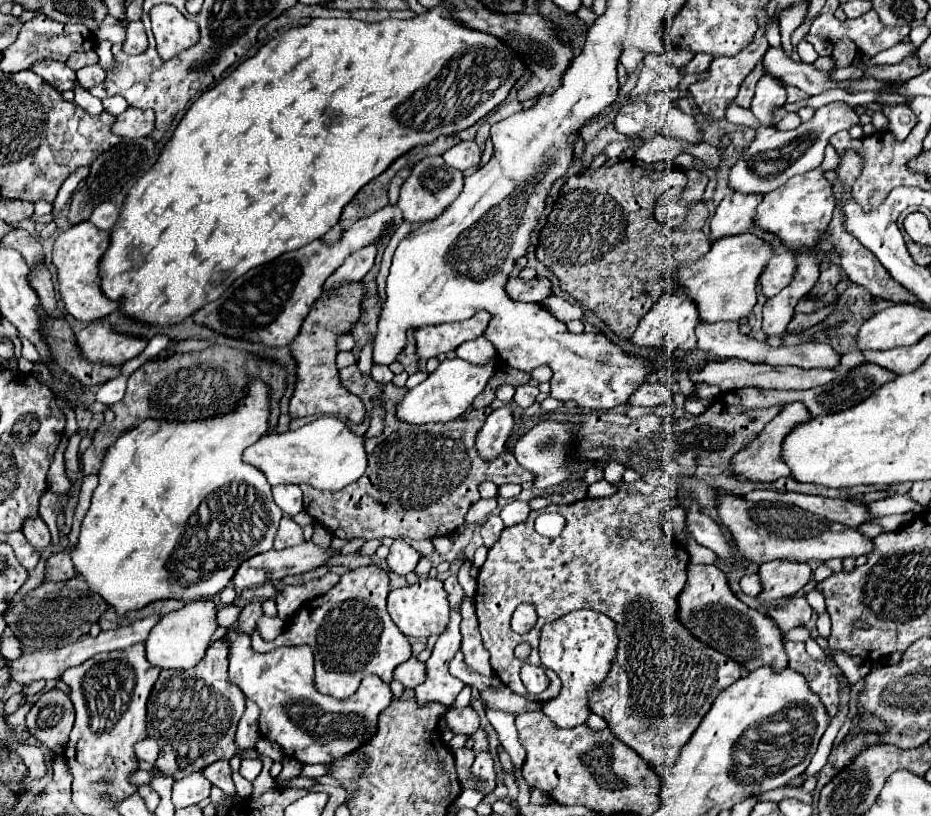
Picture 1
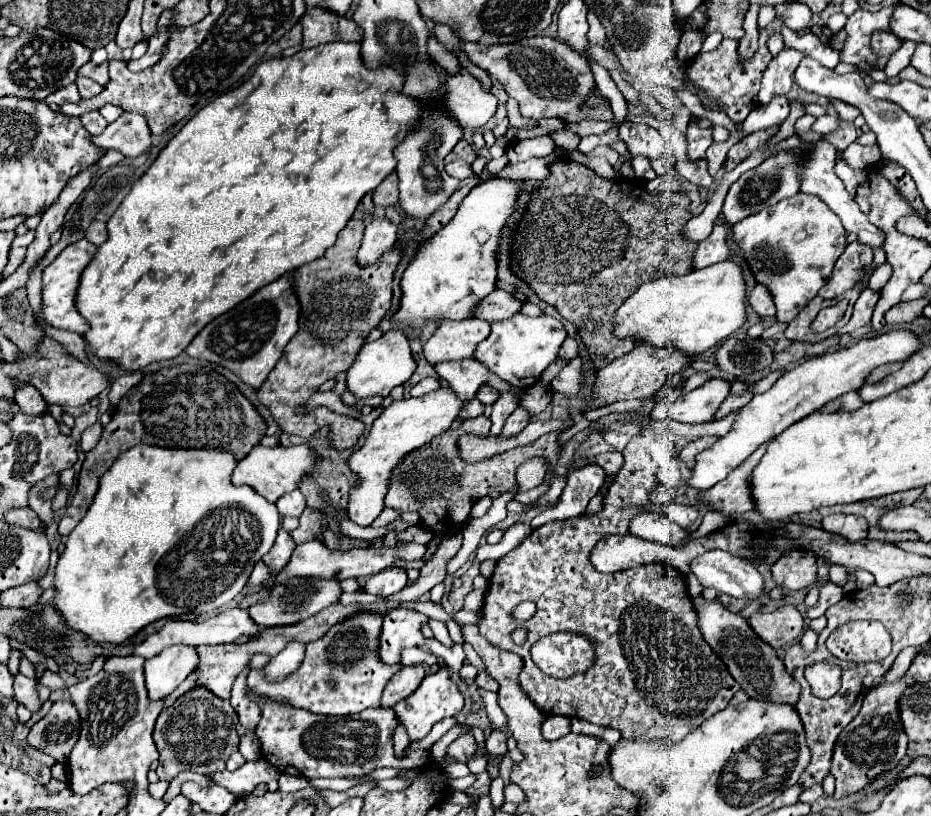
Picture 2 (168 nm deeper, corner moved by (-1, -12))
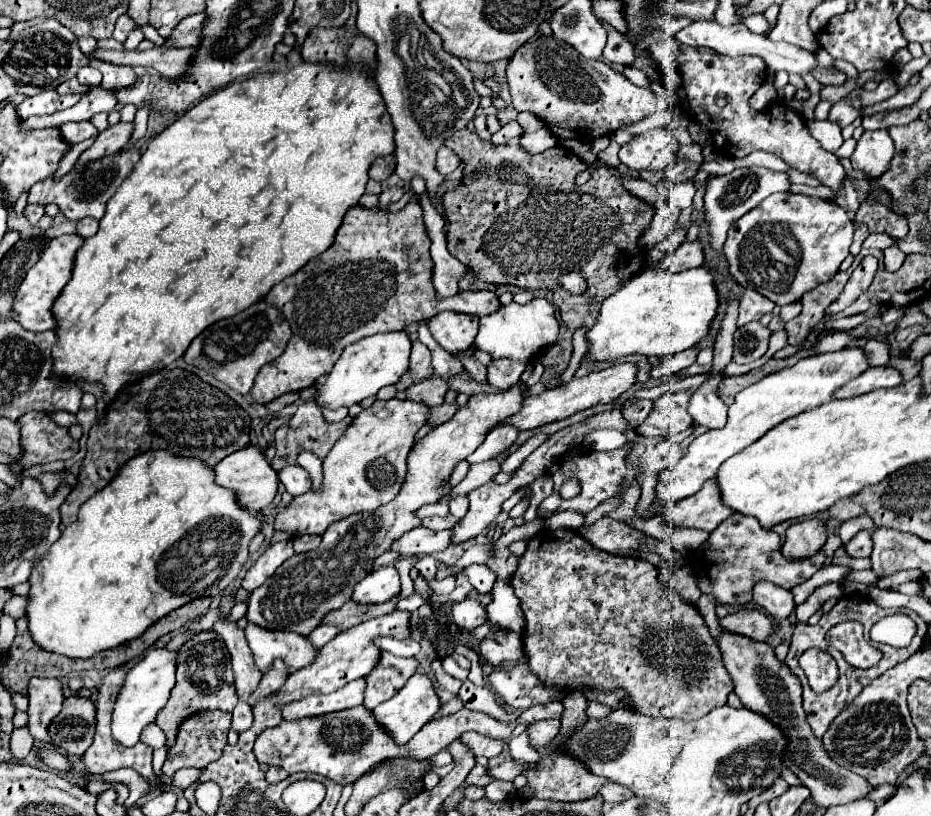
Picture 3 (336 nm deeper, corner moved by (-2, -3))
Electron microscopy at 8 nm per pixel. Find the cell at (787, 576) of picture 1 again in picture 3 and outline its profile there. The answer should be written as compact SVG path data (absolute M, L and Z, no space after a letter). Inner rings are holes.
M820 517L792 523L786 531L786 541L782 551L788 559L804 559L814 555L828 539L826 523Z

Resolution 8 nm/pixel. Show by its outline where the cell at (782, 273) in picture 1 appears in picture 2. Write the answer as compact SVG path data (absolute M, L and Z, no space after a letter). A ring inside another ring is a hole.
M757 284L749 296L749 304L751 308L759 314L759 316L775 316L775 304L773 304L773 296L767 288L767 284Z

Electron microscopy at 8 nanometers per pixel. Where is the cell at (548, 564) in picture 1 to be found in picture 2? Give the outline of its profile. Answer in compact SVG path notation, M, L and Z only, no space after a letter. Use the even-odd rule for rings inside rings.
M641 432L635 436L629 446L623 450L625 466L615 476L615 482L611 484L609 492L605 494L603 508L597 514L581 514L577 518L569 520L555 520L547 522L541 528L535 528L515 550L505 554L501 560L497 560L495 572L489 578L489 590L481 608L479 618L479 634L493 646L515 652L523 660L523 670L519 674L519 686L529 696L529 700L547 716L559 714L569 718L581 718L605 728L615 728L621 732L621 738L625 740L669 740L679 742L683 740L691 730L701 726L703 720L711 718L715 712L723 710L731 696L741 688L735 678L727 672L725 664L715 656L715 652L709 648L709 644L703 640L699 628L697 628L697 616L691 602L691 596L687 594L687 582L685 574L675 570L673 566L663 562L643 564L629 570L603 574L597 572L591 564L591 550L599 540L613 534L629 534L629 524L635 516L647 512L645 504L649 504L649 494L657 486L657 472L639 470L639 456L645 454L645 446L651 442L651 432ZM531 601L537 606L537 612L533 618L519 622L513 618L511 610L519 602ZM519 626L525 626L531 636L527 636L527 642L523 646L517 646L511 640L511 632ZM571 630L579 634L587 634L595 640L595 666L587 670L587 674L576 674L575 678L559 680L549 678L543 674L535 662L531 660L531 646L553 632Z

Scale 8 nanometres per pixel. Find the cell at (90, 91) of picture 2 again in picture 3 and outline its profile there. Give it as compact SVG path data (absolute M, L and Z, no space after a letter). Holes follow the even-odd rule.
M88 65L88 67L82 67L82 69L78 71L78 75L76 75L76 77L78 77L78 81L80 81L80 83L90 85L90 87L94 87L96 83L100 83L100 79L102 79L102 75L100 75L94 67L90 67L90 65Z

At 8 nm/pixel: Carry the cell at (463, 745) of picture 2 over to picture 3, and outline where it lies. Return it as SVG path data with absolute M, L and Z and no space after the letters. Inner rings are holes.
M468 731L464 733L460 739L464 739L468 743L468 747L472 749L472 753L476 757L484 755L484 757L496 757L502 753L504 749L504 741L498 741L498 739L492 739L492 737L486 737L486 735L480 735L480 733L474 733L474 731Z

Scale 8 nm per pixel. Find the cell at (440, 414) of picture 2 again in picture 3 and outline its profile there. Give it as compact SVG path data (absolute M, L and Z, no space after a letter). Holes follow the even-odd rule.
M376 401L370 409L364 409L346 427L336 445L322 459L322 487L310 489L280 509L274 519L276 531L288 531L294 537L322 535L330 523L350 517L360 511L374 511L400 493L406 481L406 455L414 445L414 435L426 425L428 405L414 401Z

